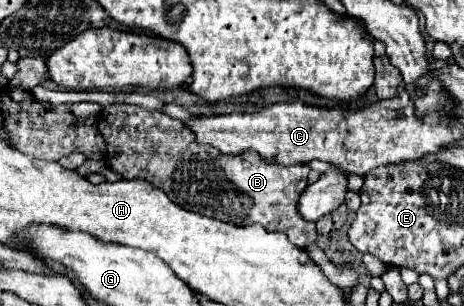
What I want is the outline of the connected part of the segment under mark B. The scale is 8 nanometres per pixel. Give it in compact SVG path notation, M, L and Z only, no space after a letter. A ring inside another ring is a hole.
M107 106L99 116L99 130L107 142L107 164L123 178L141 178L161 188L181 208L201 216L217 218L235 226L261 224L271 232L283 232L299 246L307 248L317 240L315 222L307 222L297 212L297 200L305 190L309 176L307 164L277 166L263 162L253 150L227 156L211 146L201 146L193 140L193 132L183 122L147 110L141 106ZM177 170L177 182L173 172Z

